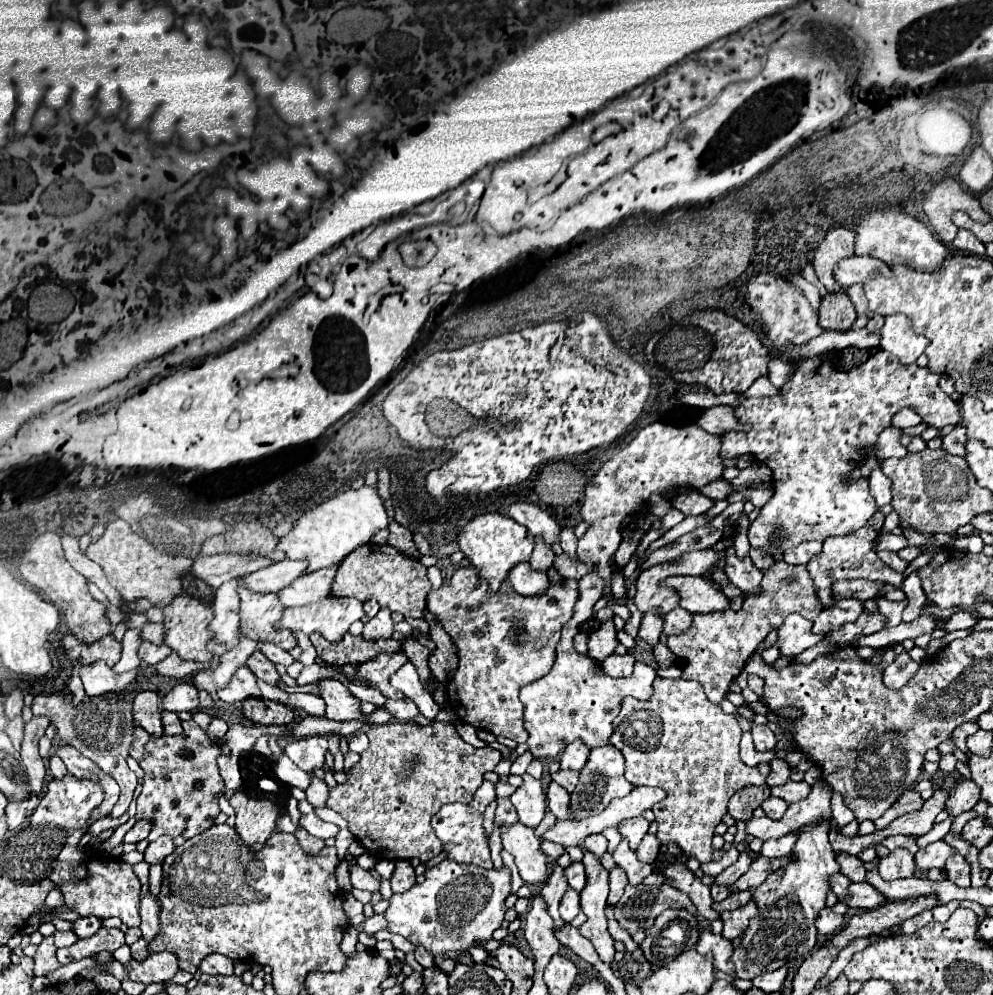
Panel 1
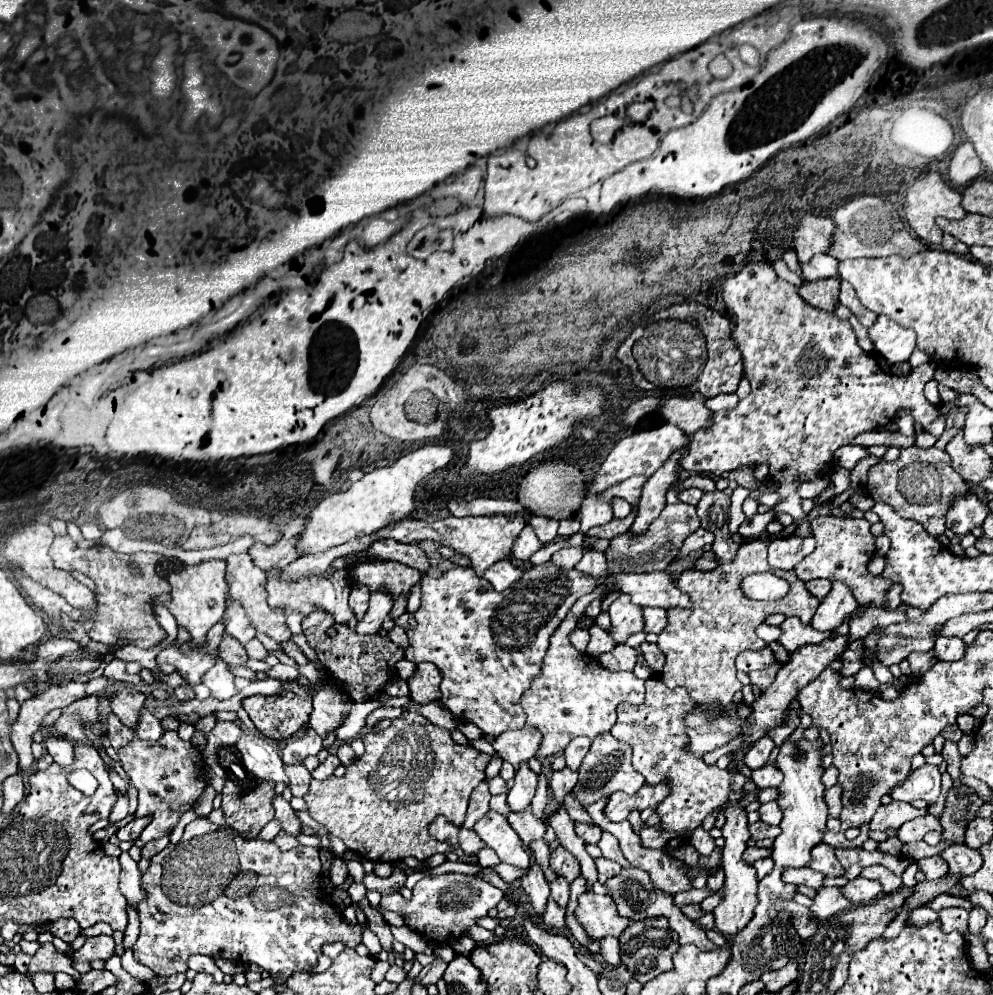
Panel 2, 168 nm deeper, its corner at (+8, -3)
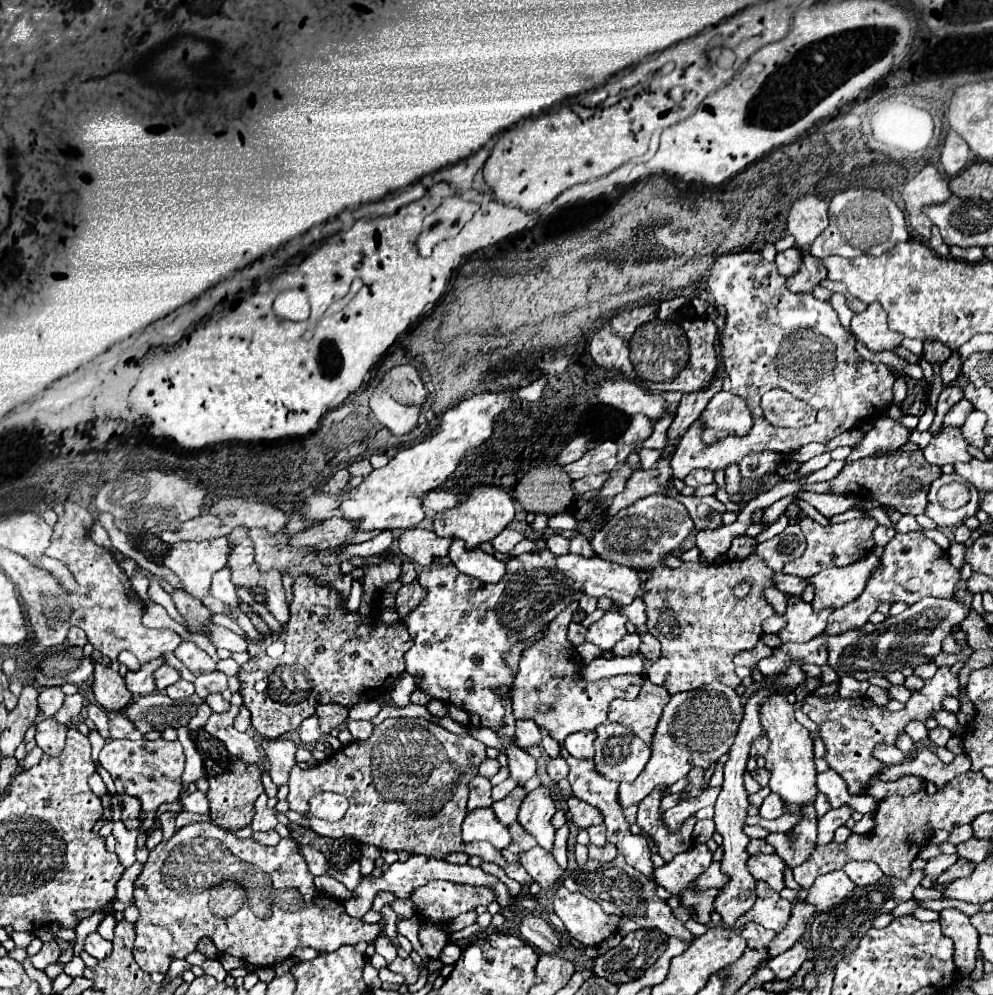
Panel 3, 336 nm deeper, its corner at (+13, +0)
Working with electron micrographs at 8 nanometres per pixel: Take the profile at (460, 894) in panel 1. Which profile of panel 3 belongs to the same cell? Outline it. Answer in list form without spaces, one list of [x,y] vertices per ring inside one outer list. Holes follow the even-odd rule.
[[[429,881],[427,885],[411,893],[411,901],[417,913],[427,919],[427,923],[441,925],[461,913],[473,911],[477,905],[489,905],[497,901],[495,891],[487,887],[459,885],[451,881]]]

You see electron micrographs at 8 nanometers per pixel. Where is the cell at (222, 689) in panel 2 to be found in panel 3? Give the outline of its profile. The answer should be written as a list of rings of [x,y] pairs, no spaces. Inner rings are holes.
[[[181,641],[181,645],[175,649],[175,657],[189,667],[193,675],[199,675],[201,671],[215,671],[215,661],[193,641]]]

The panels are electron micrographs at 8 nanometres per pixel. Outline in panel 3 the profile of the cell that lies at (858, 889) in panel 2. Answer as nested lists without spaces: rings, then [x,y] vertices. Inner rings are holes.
[[[831,871],[815,879],[805,901],[811,903],[817,909],[817,913],[825,913],[829,907],[837,905],[841,899],[853,893],[853,889],[855,889],[855,883],[847,879],[843,871]]]

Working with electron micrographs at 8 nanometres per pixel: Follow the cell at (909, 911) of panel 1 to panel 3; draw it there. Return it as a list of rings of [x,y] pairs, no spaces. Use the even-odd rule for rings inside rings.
[[[959,859],[953,867],[949,867],[943,875],[941,875],[941,885],[945,887],[945,885],[949,885],[951,881],[955,881],[955,879],[961,879],[961,877],[967,877],[967,875],[971,875],[973,871],[975,871],[975,863],[971,863],[971,861],[963,861],[963,859]]]

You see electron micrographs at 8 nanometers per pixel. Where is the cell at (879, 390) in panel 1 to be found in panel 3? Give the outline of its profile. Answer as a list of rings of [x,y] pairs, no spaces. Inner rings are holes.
[[[733,251],[721,255],[707,279],[709,291],[715,297],[719,305],[725,307],[727,311],[727,325],[725,331],[721,333],[721,361],[723,369],[731,379],[731,391],[747,401],[747,407],[753,413],[753,429],[745,437],[727,437],[723,441],[717,441],[713,445],[705,445],[701,439],[703,427],[701,423],[693,423],[683,439],[679,441],[671,467],[673,467],[673,477],[685,479],[689,471],[693,469],[725,469],[729,463],[739,463],[747,453],[751,451],[777,451],[789,455],[793,447],[801,447],[805,443],[829,443],[835,435],[853,429],[861,421],[869,421],[881,411],[887,409],[887,405],[893,401],[893,381],[895,373],[883,365],[883,363],[871,363],[863,359],[855,345],[857,339],[851,331],[847,331],[837,317],[837,311],[831,307],[829,301],[819,301],[811,293],[791,293],[785,287],[785,277],[777,273],[775,265],[765,261],[761,253],[757,251]],[[767,389],[783,389],[791,393],[793,397],[807,401],[817,409],[817,423],[811,427],[803,429],[779,429],[773,427],[765,417],[759,407],[759,401]]]

